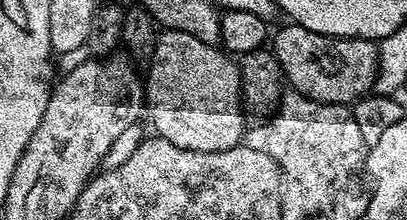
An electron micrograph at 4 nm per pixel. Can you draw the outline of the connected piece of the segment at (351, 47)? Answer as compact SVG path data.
M293 22L286 23L274 38L273 53L279 60L281 73L292 84L291 89L315 102L349 105L373 89L377 74L378 46L367 38L330 37L328 34L312 32Z

